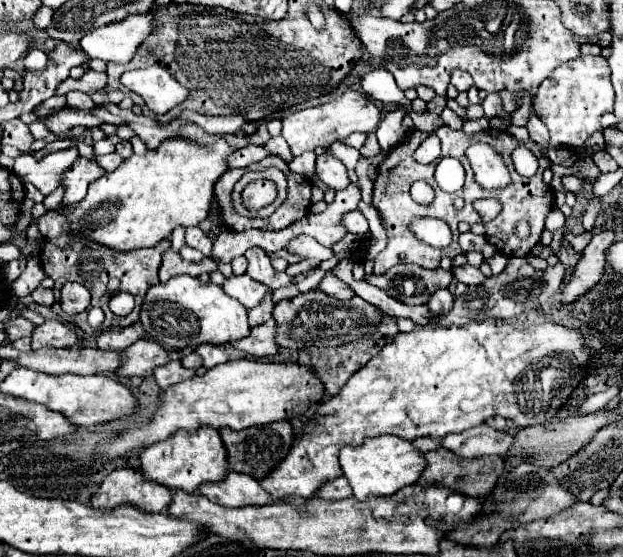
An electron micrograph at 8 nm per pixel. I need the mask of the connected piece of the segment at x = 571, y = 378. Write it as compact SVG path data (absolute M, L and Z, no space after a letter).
M482 319L482 321L470 321L466 325L452 325L452 327L416 327L410 333L398 333L396 339L392 343L388 343L368 365L364 365L360 371L356 371L356 375L352 375L352 379L348 379L348 383L342 387L340 395L330 397L326 401L326 405L320 405L320 411L316 411L316 415L320 415L320 423L316 427L312 427L312 423L308 423L308 431L304 431L304 439L296 439L292 445L292 451L288 453L288 457L284 459L284 463L280 463L280 467L276 467L276 471L272 471L272 475L268 475L268 479L262 479L262 487L274 497L286 497L286 495L314 495L316 489L322 485L322 481L330 481L338 475L342 475L342 471L338 469L338 451L344 445L360 445L362 439L366 437L380 437L380 435L396 435L402 439L416 439L416 437L444 437L448 433L462 433L466 429L478 427L482 425L486 419L490 417L504 417L512 423L516 423L516 427L532 427L532 425L542 425L550 419L556 417L556 413L560 411L560 407L570 399L570 393L578 389L578 385L584 381L586 367L590 361L590 347L582 335L582 331L578 329L568 329L564 325L558 323L542 323L542 325L532 325L528 329L516 329L514 325L502 321L502 319Z

